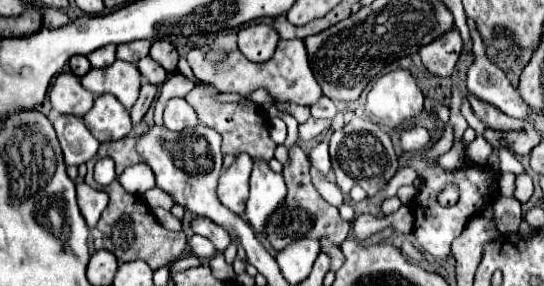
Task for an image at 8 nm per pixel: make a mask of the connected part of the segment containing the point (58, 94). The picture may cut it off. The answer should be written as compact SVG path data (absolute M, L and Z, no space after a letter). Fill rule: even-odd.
M64 72L54 80L50 102L56 112L82 118L92 108L94 96L86 88L82 88L78 76L74 76L72 72Z

